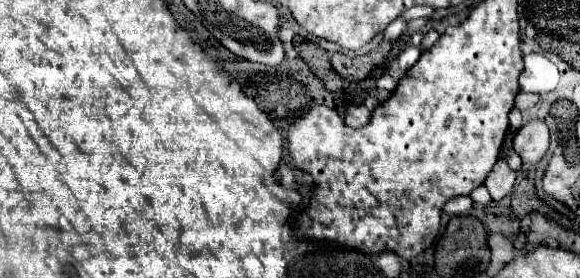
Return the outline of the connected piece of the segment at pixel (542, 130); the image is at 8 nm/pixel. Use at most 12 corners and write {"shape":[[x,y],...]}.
{"shape":[[544,121],[520,127],[514,151],[536,165],[550,143]]}

